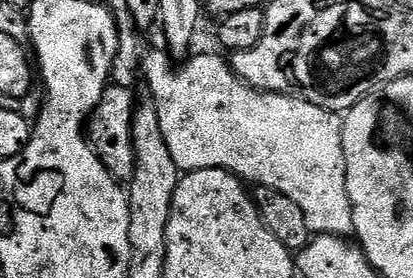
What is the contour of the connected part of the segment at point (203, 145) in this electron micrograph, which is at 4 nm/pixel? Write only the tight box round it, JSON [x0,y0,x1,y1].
[143,50,353,237]

